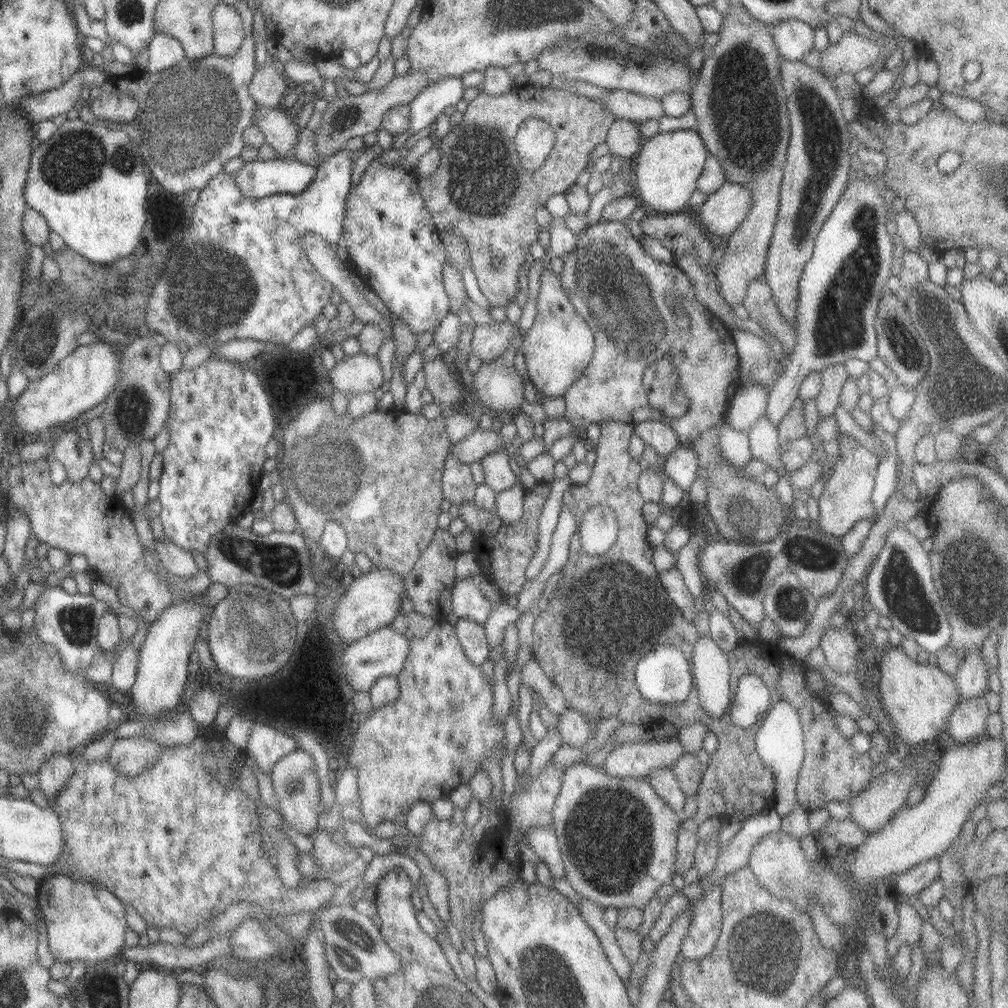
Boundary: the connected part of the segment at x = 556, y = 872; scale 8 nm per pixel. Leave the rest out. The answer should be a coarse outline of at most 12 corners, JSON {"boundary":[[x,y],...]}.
{"boundary":[[551,826],[530,828],[525,840],[552,878],[564,866]]}

